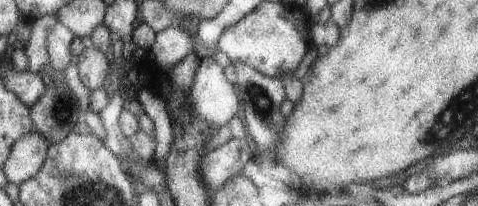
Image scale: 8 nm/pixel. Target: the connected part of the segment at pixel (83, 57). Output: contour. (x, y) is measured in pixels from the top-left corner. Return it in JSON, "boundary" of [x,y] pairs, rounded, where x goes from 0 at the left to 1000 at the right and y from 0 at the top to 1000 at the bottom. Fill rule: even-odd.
{"boundary":[[[195,228],[174,233],[155,296],[169,403],[188,447],[213,422],[224,374],[224,286],[213,248]]]}

